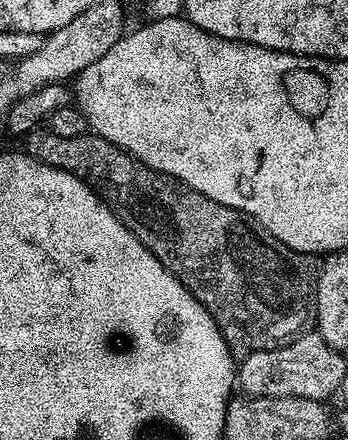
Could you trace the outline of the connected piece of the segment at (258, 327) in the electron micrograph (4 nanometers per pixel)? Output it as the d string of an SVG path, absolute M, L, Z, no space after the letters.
M36 130L27 133L25 143L27 155L81 178L113 209L117 219L189 289L205 310L209 310L232 356L242 358L266 348L280 348L304 331L303 323L313 312L321 267L312 253L298 252L285 246L285 242L273 238L273 234L265 231L247 213L233 206L221 206L221 202L213 198L205 198L205 194L145 166L118 144L100 136L88 134L61 138L61 134Z

